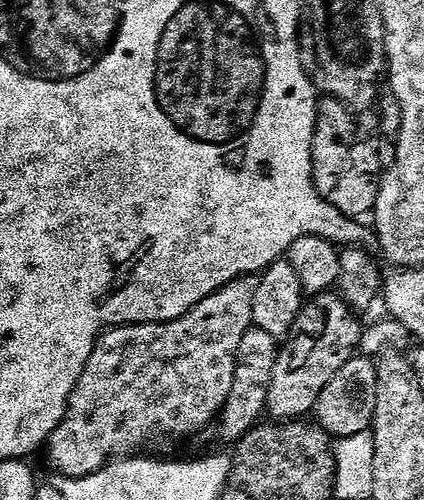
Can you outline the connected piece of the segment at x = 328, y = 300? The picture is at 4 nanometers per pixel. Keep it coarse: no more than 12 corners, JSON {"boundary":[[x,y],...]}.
{"boundary":[[337,293],[304,304],[278,350],[267,411],[301,421],[358,354]]}

